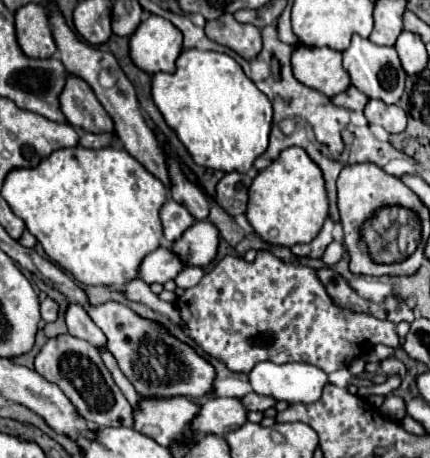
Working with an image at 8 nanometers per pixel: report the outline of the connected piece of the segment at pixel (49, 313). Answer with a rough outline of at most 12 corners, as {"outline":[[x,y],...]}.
{"outline":[[53,299],[41,303],[41,317],[55,321],[59,305]]}

